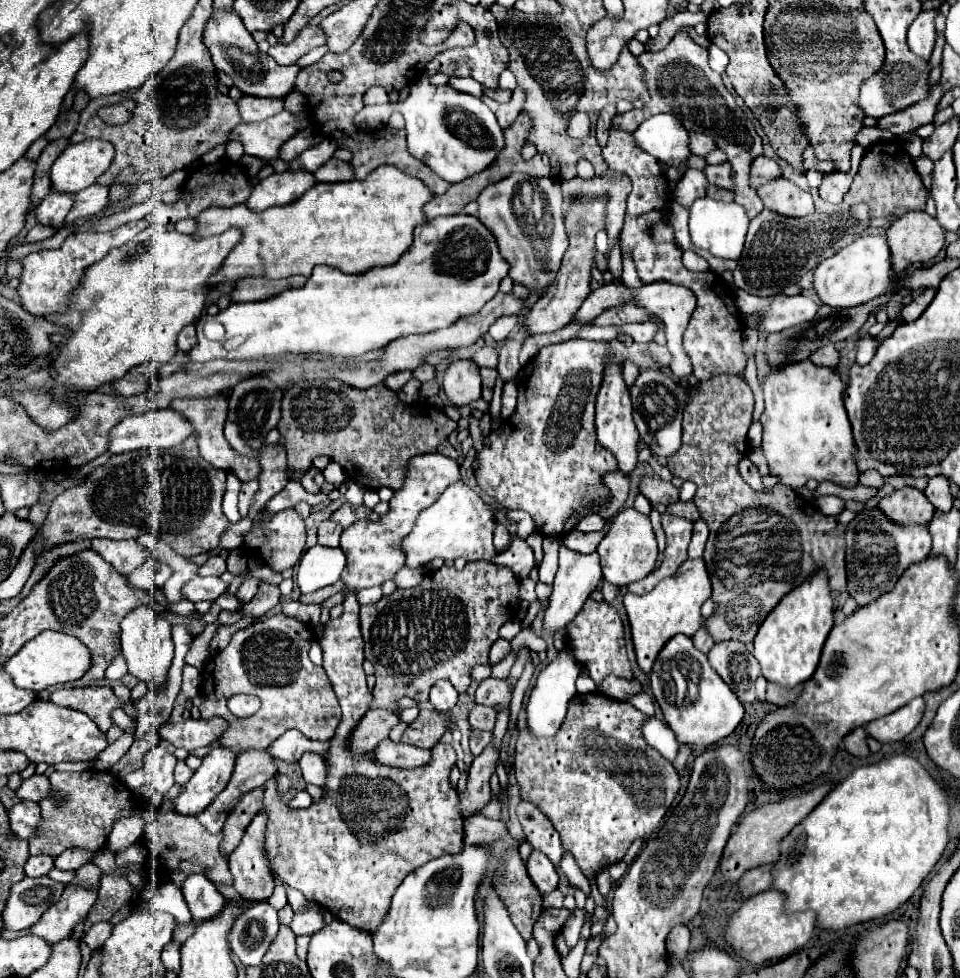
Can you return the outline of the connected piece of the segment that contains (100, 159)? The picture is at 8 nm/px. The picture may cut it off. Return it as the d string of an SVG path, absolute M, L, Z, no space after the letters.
M105 140L69 144L51 166L51 190L77 194L79 190L95 184L95 180L109 168L111 156L113 148Z

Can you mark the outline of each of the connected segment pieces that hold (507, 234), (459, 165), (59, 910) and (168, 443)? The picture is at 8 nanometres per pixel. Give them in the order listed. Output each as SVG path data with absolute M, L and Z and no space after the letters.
M511 174L505 180L487 186L479 198L477 218L497 236L503 256L511 262L511 280L543 296L553 284L567 250L567 234L563 226L561 188L551 178Z
M421 76L411 84L409 98L399 102L397 110L407 122L405 130L409 154L427 164L449 184L483 172L497 160L505 146L501 126L481 98L459 92L451 86L433 86L427 76Z
M67 886L65 894L27 930L47 942L57 942L75 930L79 922L85 922L91 904L95 902L95 890L83 890L77 886Z
M173 408L153 410L153 412L145 412L141 416L129 416L123 422L119 422L111 430L109 452L121 454L121 452L131 452L131 450L139 450L139 448L173 448L175 444L181 444L191 432L193 432L193 424L185 416L175 412Z

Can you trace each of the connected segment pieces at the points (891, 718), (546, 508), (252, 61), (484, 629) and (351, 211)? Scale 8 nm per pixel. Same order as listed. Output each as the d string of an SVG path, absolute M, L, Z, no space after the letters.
M915 698L913 702L899 708L897 712L867 724L865 732L867 732L867 736L871 736L871 738L875 738L877 742L883 742L883 744L899 742L917 728L917 724L923 718L923 710L925 710L923 698Z
M567 340L567 342L561 342L561 344L553 344L553 346L545 346L539 350L539 354L529 360L529 364L525 364L519 372L519 376L515 378L515 384L517 384L517 390L519 390L519 396L517 396L517 410L515 414L505 422L505 430L495 430L491 432L485 440L483 440L483 450L477 454L477 460L481 462L479 470L477 470L477 484L483 488L485 494L489 494L491 498L495 498L505 510L525 510L531 514L535 526L537 526L537 532L543 534L543 536L551 536L551 538L565 538L573 528L575 524L583 518L583 516L589 516L593 514L599 506L605 506L607 500L609 500L609 488L603 484L603 476L607 472L615 472L619 466L617 466L617 458L613 456L611 450L607 448L601 448L601 444L597 442L597 434L595 434L595 396L599 392L599 384L603 380L603 368L609 360L609 344L607 342L589 342L589 340Z
M213 8L211 20L205 24L205 30L203 30L203 44L209 48L209 54L211 54L215 68L229 74L233 78L235 86L243 94L285 98L293 90L295 78L301 70L299 64L281 66L269 54L261 52L257 48L253 36L247 32L247 28L243 28L243 22L239 20L239 16L233 10Z
M475 560L475 562L467 562L463 570L455 570L455 568L439 568L437 572L433 572L431 576L425 576L423 582L417 586L417 596L413 594L413 590L395 590L391 596L383 596L377 604L371 606L361 606L361 632L363 632L363 640L365 640L365 658L375 666L375 676L377 676L377 684L373 688L373 702L369 708L385 708L391 714L399 714L397 708L397 700L403 696L409 696L417 702L423 702L429 698L429 690L431 686L435 686L437 680L449 680L457 692L465 692L467 686L471 684L471 676L469 670L477 664L487 664L487 656L489 656L489 648L491 644L499 638L499 628L517 614L517 604L519 604L519 580L515 578L515 574L509 568L499 568L493 566L491 562L485 560Z
M383 166L371 172L367 180L349 180L349 182L317 182L315 188L305 192L299 200L287 206L267 208L263 212L251 212L247 204L235 204L231 208L211 206L197 216L197 230L191 234L193 238L207 238L213 234L221 234L227 228L239 228L243 232L239 244L231 250L231 254L223 260L223 266L207 280L211 288L223 282L235 282L241 278L289 278L295 274L311 276L317 264L337 266L339 270L353 274L365 272L371 266L383 266L399 260L407 252L413 242L413 228L425 220L423 206L431 200L431 192L421 180L399 172L395 166Z

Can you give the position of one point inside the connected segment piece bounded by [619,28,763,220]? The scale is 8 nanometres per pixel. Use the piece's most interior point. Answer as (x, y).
(679, 79)

